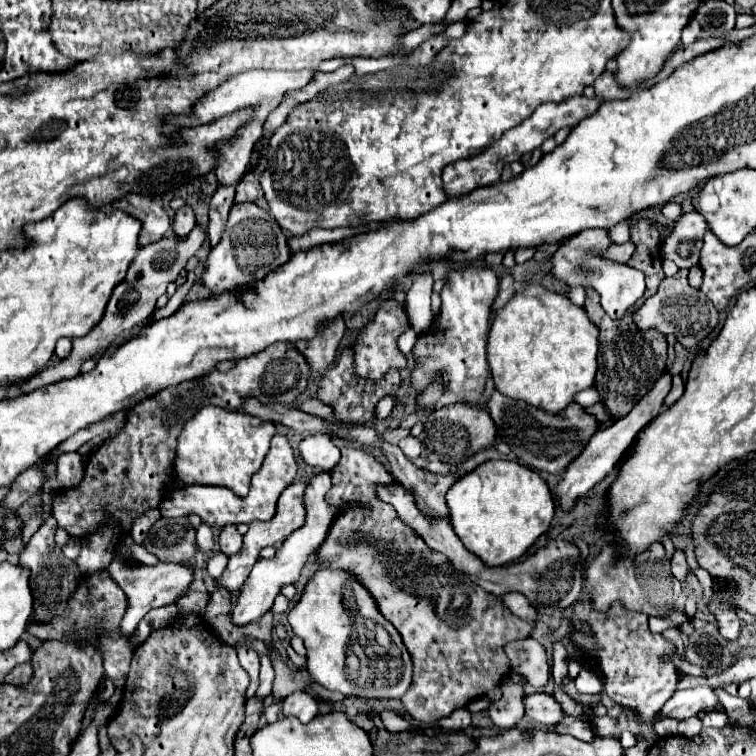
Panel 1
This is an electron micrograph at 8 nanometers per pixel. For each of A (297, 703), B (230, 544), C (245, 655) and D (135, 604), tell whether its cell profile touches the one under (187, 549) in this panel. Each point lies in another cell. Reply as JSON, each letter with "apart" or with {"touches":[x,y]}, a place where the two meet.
{"A":"apart","B":"apart","C":"apart","D":{"touches":[176,563]}}

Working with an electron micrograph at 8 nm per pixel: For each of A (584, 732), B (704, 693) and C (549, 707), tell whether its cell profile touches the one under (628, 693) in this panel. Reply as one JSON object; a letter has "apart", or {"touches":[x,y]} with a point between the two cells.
{"A":"apart","B":{"touches":[667,700]},"C":"apart"}

